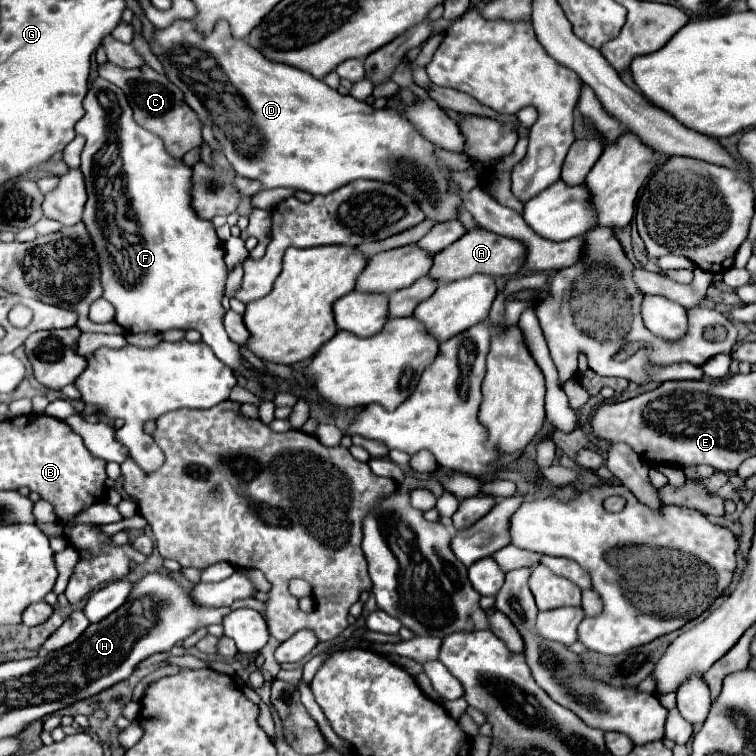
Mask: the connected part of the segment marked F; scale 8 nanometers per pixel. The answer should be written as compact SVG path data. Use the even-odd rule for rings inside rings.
M95 78L93 84L91 84L91 90L87 92L85 96L85 102L83 102L83 108L85 108L85 116L75 124L75 132L85 136L87 144L83 148L83 154L81 154L81 172L85 176L85 186L87 186L87 204L85 204L85 212L83 212L83 222L93 238L93 244L95 244L95 250L99 254L99 266L101 266L101 284L103 284L103 298L109 300L117 314L115 314L115 322L119 326L123 326L127 332L167 332L167 330L173 330L173 328L183 328L183 330L189 330L189 328L195 328L201 332L203 336L203 342L211 346L213 354L225 362L229 368L237 370L239 374L243 374L245 378L251 378L253 380L253 374L247 372L243 366L241 366L241 352L239 352L239 344L231 342L225 328L223 328L223 306L221 306L221 298L223 298L223 290L225 290L225 280L227 280L227 266L223 262L223 246L219 244L221 240L217 238L215 234L215 228L211 222L205 222L205 220L199 220L197 214L193 212L193 208L189 206L191 204L191 168L185 166L181 160L175 160L171 158L165 148L163 148L163 142L161 138L157 138L155 134L147 132L145 128L137 126L135 120L133 120L133 112L131 112L131 106L129 102L125 100L125 94L121 92L121 88L117 88L115 84L103 80L103 78ZM111 142L111 150L103 150L105 144Z

